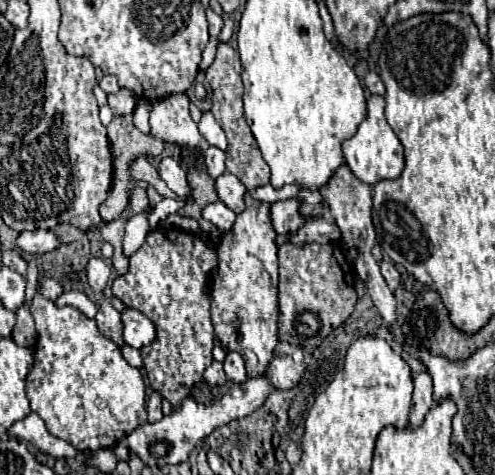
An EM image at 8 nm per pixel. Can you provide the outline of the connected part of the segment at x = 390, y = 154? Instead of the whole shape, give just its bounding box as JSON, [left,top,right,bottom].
[342,96,404,184]

